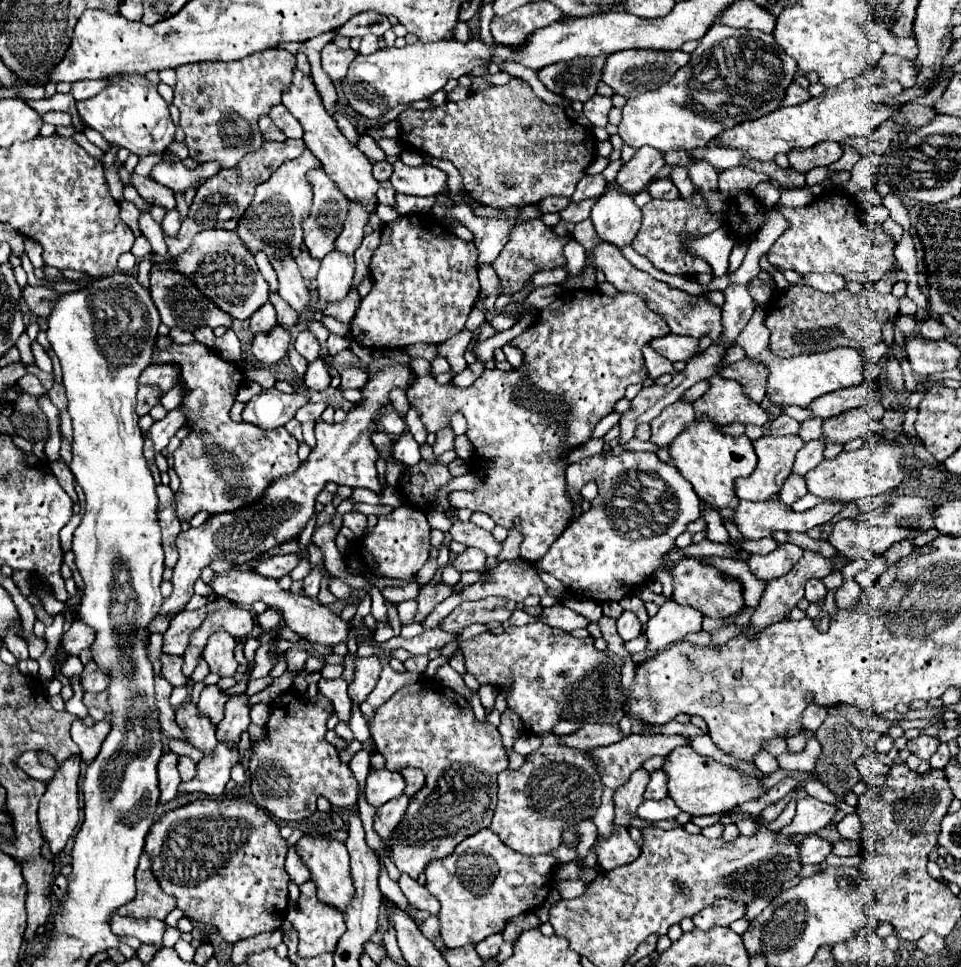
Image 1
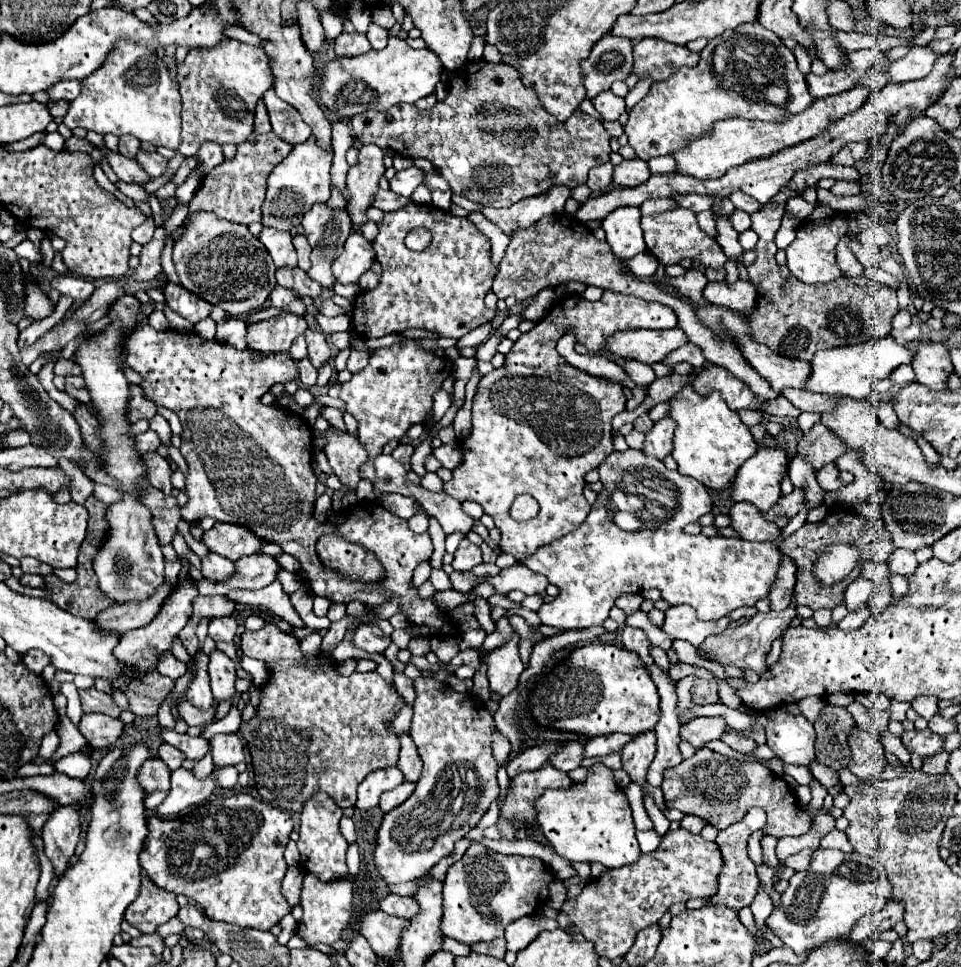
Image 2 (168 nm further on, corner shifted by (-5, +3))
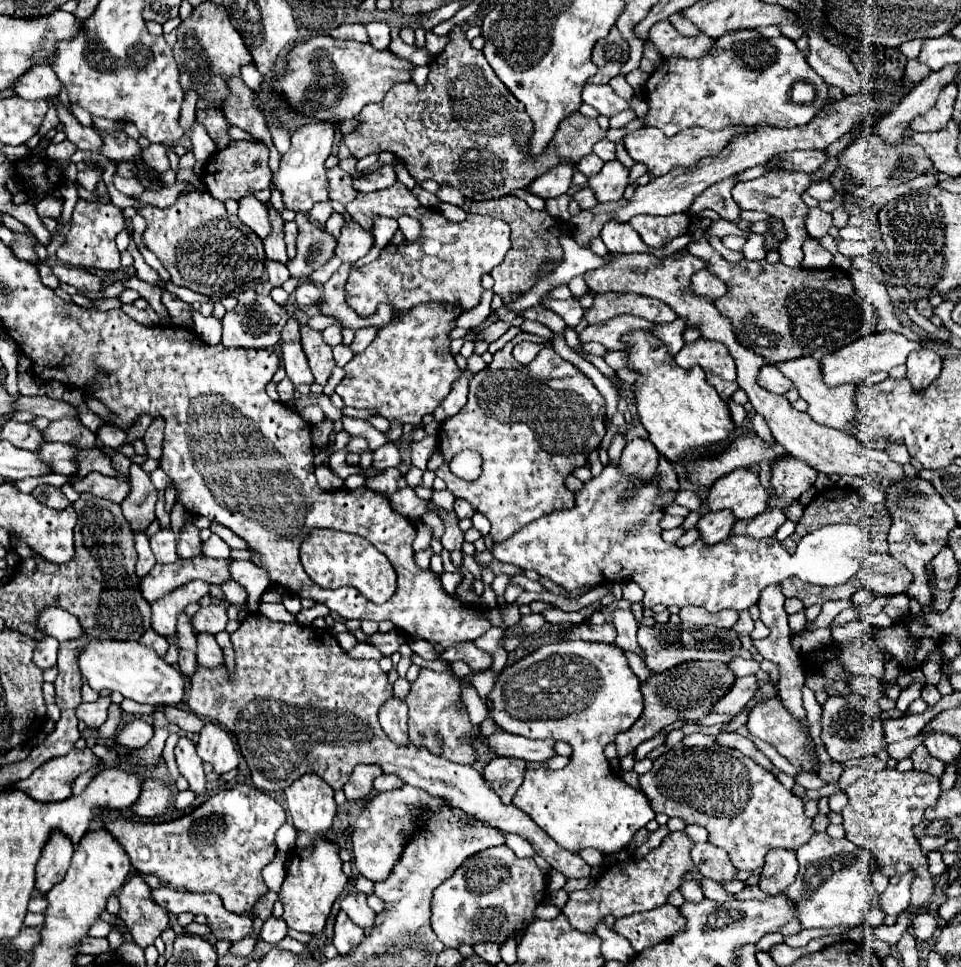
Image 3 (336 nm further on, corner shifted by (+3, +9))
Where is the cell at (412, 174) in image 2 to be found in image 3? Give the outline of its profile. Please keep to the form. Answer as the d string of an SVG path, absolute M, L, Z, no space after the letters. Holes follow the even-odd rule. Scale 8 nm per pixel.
M379 167L377 171L373 171L371 175L353 179L353 187L357 187L359 193L371 193L371 191L379 191L385 189L389 185L393 185L395 179L395 171L393 167Z

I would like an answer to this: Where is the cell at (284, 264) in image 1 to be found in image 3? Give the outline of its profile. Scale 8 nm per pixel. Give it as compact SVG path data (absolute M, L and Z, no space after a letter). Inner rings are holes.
M245 195L245 199L239 199L239 213L237 213L237 217L247 227L251 227L261 239L267 237L269 231L271 231L271 223L267 219L267 209L253 195Z

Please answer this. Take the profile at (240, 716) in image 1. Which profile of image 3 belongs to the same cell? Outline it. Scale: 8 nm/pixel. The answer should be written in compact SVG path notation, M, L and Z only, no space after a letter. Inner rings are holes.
M207 723L201 731L197 755L201 759L207 759L215 767L215 773L219 775L229 773L239 765L239 755L235 751L233 739L229 737L227 731L219 729L219 725L213 723Z

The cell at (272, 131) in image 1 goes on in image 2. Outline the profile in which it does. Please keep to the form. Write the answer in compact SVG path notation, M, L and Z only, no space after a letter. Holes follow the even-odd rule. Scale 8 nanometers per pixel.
M259 101L257 111L255 111L255 131L257 131L257 133L269 133L271 129L273 129L273 127L269 125L269 115L267 115L265 103Z

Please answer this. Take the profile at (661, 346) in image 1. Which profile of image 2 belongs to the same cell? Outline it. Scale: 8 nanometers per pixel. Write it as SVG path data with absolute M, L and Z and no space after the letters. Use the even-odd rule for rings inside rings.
M633 329L625 333L615 333L609 339L609 349L621 357L631 357L641 363L657 363L663 361L671 351L689 343L683 329L667 329L667 331L647 331Z

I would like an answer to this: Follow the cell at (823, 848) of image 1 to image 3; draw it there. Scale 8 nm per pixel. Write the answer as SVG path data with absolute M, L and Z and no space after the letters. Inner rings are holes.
M773 849L765 857L765 865L759 875L759 889L767 895L779 895L785 887L789 887L789 883L793 883L797 871L799 865L793 851Z

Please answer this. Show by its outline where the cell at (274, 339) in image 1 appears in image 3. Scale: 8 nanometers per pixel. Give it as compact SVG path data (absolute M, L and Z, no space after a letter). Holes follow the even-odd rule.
M259 295L253 303L249 305L237 305L233 311L227 311L221 325L223 325L223 335L221 335L221 345L225 347L253 347L253 349L269 349L275 347L281 341L281 329L287 323L289 313L285 307L277 305L271 297Z

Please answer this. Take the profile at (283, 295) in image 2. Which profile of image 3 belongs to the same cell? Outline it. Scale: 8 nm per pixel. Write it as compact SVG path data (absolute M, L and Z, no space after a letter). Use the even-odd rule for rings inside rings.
M269 261L267 263L267 273L269 273L269 283L273 287L281 287L289 279L289 271L287 271L287 267L283 263Z

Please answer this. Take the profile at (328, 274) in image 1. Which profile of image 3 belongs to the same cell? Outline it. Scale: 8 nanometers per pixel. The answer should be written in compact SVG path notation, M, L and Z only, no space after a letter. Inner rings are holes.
M345 221L343 229L341 229L341 237L339 237L337 247L335 247L335 255L341 261L355 263L357 259L361 259L369 253L369 249L373 247L373 241L375 241L373 233L365 231L355 221Z

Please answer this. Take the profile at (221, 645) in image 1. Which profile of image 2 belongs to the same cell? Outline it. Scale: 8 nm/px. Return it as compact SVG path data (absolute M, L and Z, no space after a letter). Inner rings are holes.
M221 617L209 623L209 637L213 641L233 641L235 631L237 631L237 621L233 617Z

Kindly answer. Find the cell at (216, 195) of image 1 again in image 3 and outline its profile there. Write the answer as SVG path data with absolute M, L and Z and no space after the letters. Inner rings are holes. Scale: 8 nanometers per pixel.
M235 141L227 149L221 149L213 157L209 157L209 161L205 163L205 169L201 173L201 179L215 199L219 199L219 201L235 199L235 201L239 201L241 197L249 195L251 189L255 189L255 191L269 189L273 175L269 171L267 159L269 159L269 149L263 143Z

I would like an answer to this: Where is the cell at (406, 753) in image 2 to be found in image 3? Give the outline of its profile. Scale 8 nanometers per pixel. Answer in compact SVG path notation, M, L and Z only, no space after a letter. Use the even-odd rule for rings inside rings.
M389 699L381 705L379 723L393 743L409 743L407 737L407 703L399 699Z

